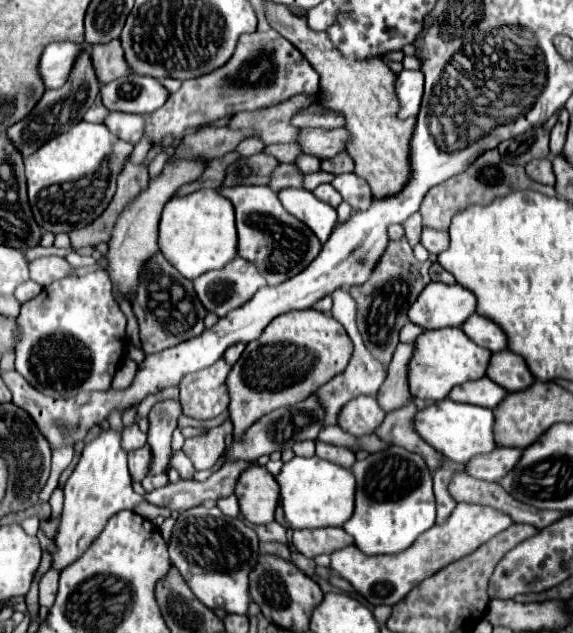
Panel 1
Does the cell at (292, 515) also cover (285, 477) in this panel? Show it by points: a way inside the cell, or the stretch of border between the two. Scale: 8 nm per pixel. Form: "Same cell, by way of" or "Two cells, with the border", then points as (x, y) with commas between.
Same cell, by way of (287, 496)

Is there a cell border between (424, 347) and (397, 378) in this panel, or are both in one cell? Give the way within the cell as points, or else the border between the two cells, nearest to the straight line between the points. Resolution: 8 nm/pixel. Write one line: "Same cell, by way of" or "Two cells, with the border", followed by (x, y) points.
Two cells, with the border (414, 343), (413, 355), (411, 356), (411, 360), (409, 360), (409, 364), (407, 364), (407, 384), (409, 385), (411, 396), (414, 399)

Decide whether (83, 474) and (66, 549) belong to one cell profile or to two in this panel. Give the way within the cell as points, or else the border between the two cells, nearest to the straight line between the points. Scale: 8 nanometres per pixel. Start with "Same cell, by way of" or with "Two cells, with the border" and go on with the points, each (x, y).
Same cell, by way of (81, 527)

